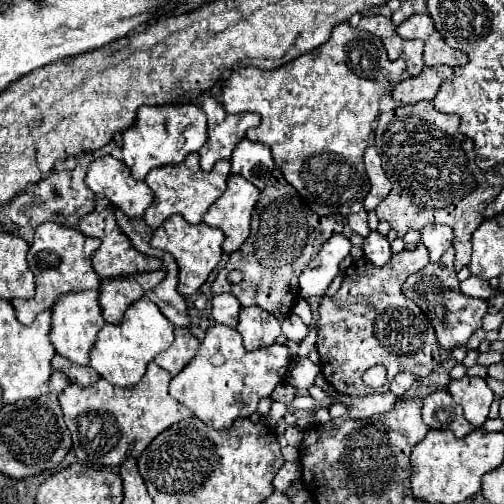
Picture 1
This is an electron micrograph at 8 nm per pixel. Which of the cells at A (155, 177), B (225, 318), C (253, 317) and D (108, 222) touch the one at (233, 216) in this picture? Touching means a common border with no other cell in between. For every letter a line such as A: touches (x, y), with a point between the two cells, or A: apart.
A: touches (216, 199)
B: apart
C: apart
D: apart

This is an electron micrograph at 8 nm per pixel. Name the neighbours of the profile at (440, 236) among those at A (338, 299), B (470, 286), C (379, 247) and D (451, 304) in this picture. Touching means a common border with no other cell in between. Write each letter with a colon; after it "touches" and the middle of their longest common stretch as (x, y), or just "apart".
A: touches (427, 250)
B: apart
C: apart
D: touches (441, 256)

